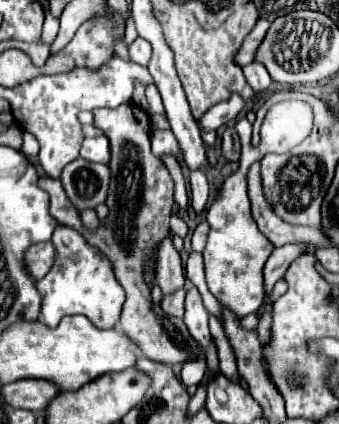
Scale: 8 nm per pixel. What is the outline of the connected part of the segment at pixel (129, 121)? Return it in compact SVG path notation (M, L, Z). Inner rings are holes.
M126 104L118 108L98 108L92 114L94 126L104 132L104 136L110 140L112 150L112 182L106 200L110 216L100 222L100 228L94 234L84 234L84 238L108 256L114 266L116 278L126 292L126 302L120 316L120 330L124 330L124 334L132 338L132 342L136 342L142 354L150 360L168 366L184 364L196 358L198 346L194 338L190 338L190 332L182 320L162 314L162 308L152 302L142 274L146 252L170 230L170 214L174 208L174 180L164 162L154 158L150 152L150 120L148 114L140 110L140 106Z

